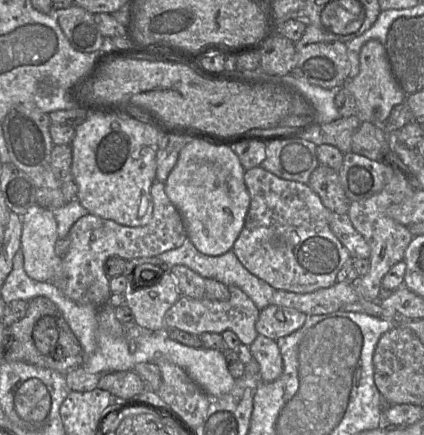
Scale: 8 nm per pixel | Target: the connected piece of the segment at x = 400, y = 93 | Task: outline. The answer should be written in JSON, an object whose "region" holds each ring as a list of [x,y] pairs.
{"region":[[[376,39],[367,41],[359,54],[359,72],[342,86],[350,91],[356,100],[361,121],[370,121],[382,126],[396,105],[408,96],[395,79],[387,56],[385,45]]]}

